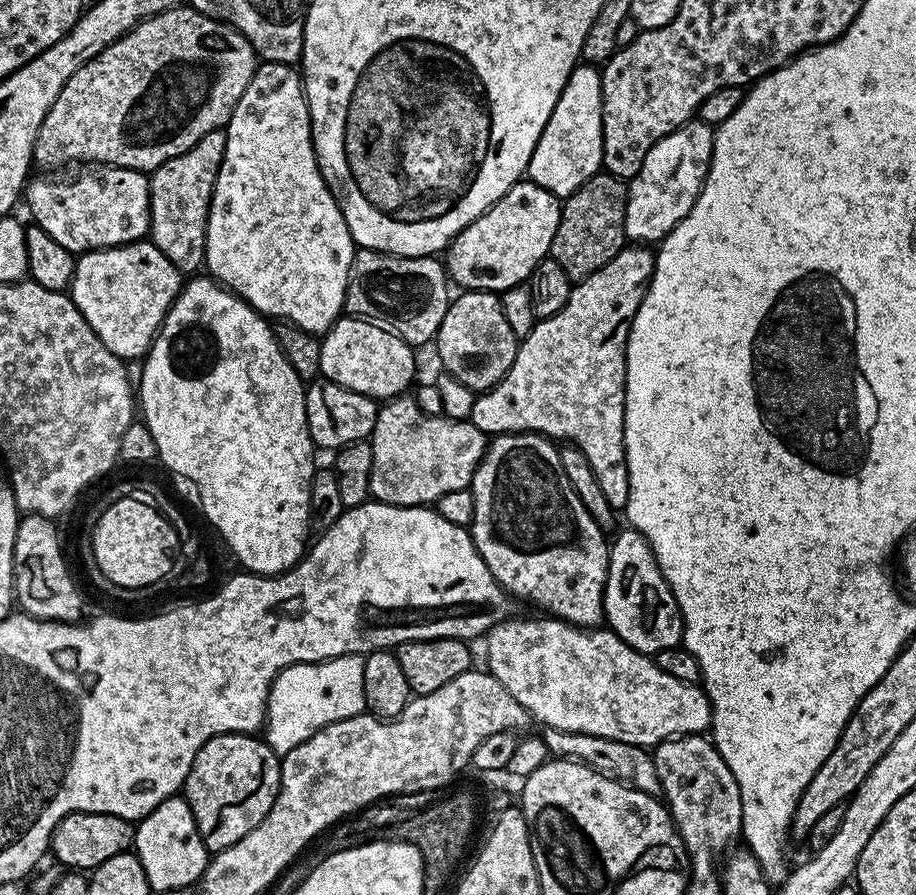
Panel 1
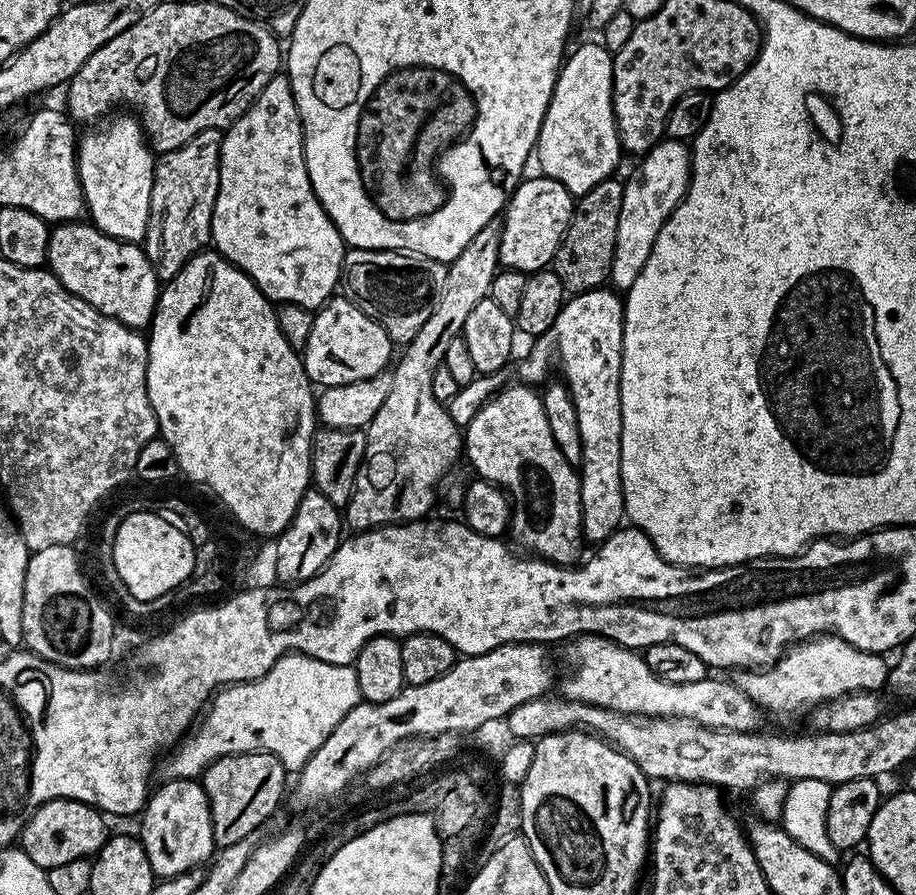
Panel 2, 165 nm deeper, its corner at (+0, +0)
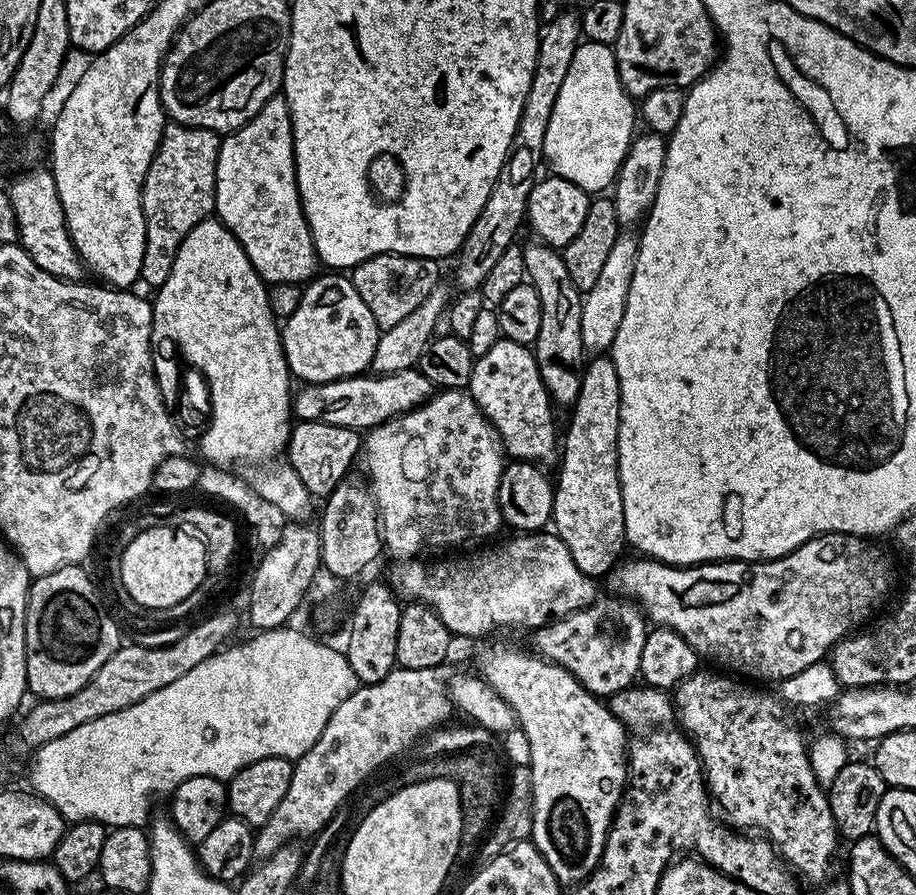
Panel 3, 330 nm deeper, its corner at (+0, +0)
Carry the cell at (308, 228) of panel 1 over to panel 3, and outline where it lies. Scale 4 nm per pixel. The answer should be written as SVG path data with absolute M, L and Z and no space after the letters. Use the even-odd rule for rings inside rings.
M283 95L271 96L250 122L221 139L214 212L238 238L260 279L269 285L303 285L317 275L316 247L296 185L292 119Z

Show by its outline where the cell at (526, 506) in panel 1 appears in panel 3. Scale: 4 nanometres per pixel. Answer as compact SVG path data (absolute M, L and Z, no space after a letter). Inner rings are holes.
M501 339L494 346L490 346L490 350L486 350L486 354L475 357L472 362L472 373L470 374L470 382L468 383L467 393L472 397L472 401L476 403L478 407L482 410L482 414L487 418L489 424L492 426L492 431L496 433L505 453L512 460L531 460L533 462L545 462L552 455L555 457L558 452L558 444L556 448L556 420L552 417L552 411L554 411L554 405L548 398L548 391L546 386L542 382L542 378L538 374L538 362L536 361L535 351L527 344L519 344L513 340Z

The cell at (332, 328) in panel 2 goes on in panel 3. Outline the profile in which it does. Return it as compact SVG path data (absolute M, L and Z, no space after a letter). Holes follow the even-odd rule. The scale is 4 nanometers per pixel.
M344 274L328 275L332 276L317 275L303 289L298 310L283 321L280 333L288 371L305 385L367 373L372 366L374 350L378 350L382 331L358 290L354 290L351 279Z

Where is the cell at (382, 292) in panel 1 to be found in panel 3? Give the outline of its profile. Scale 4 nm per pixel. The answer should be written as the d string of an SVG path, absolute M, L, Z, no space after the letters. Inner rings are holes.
M387 252L381 256L371 256L369 260L356 265L351 269L350 279L354 290L358 290L362 302L366 302L370 309L370 314L374 314L374 322L383 330L402 322L402 318L426 302L430 290L438 286L438 265L436 260L428 260L425 256L399 256Z

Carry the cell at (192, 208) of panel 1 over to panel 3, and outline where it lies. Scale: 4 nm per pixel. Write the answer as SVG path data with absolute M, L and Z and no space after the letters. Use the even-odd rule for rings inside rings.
M169 123L160 140L160 148L150 162L150 170L142 186L142 210L146 222L146 246L142 258L140 280L148 283L152 290L159 290L170 278L174 258L178 258L178 246L198 226L198 222L209 219L216 207L216 163L220 153L221 137L205 128L187 128L184 124Z

